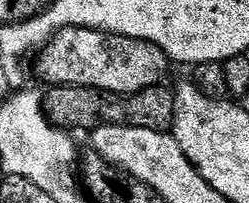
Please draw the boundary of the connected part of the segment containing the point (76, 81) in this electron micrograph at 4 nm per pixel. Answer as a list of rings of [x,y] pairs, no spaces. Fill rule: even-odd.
[[[68,26],[63,28],[53,39],[36,55],[37,74],[43,81],[49,82],[50,87],[55,86],[86,86],[92,90],[100,90],[105,94],[119,94],[128,96],[138,94],[152,86],[160,86],[166,81],[169,74],[171,60],[155,44],[138,38],[128,38],[122,34],[109,34],[106,30],[92,30],[91,28],[79,28]]]

